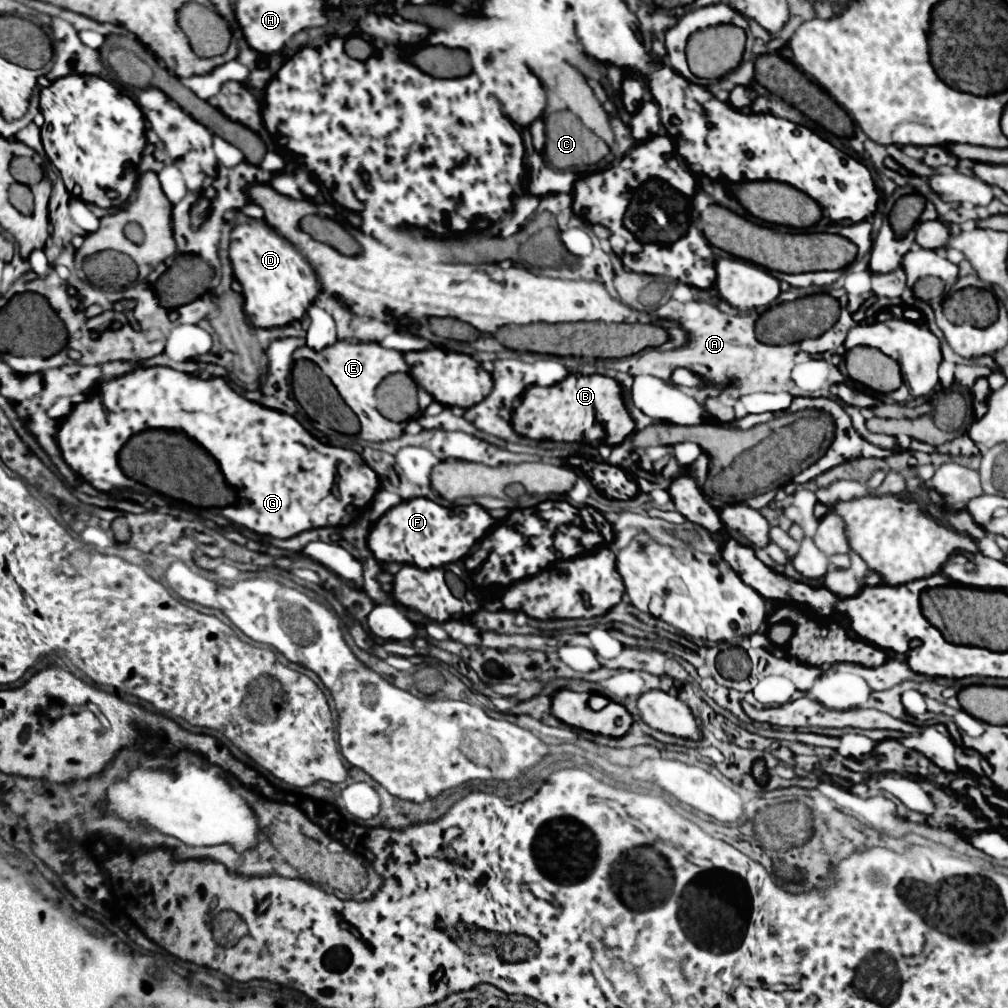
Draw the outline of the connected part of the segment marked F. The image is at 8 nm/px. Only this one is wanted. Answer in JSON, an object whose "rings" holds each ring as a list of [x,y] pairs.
{"rings":[[[410,499],[392,507],[380,521],[372,527],[368,535],[368,547],[380,563],[408,563],[420,569],[444,567],[448,563],[460,561],[484,537],[498,519],[494,519],[484,507],[460,505],[460,507],[442,507],[430,499]]]}

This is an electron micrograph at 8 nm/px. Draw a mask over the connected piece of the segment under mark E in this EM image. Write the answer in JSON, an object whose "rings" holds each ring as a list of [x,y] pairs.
{"rings":[[[350,339],[350,341],[336,341],[334,345],[330,345],[322,351],[314,351],[314,349],[304,345],[298,351],[294,351],[294,359],[310,359],[316,365],[320,365],[320,369],[330,377],[330,381],[336,385],[342,399],[348,403],[348,407],[360,419],[360,425],[362,425],[360,435],[358,435],[360,439],[364,439],[364,441],[388,441],[388,439],[396,439],[402,435],[404,423],[394,423],[394,421],[382,417],[380,411],[376,409],[376,397],[374,397],[378,383],[386,375],[398,373],[398,371],[410,371],[408,363],[404,361],[404,355],[400,351],[386,349],[380,343],[366,343],[366,341]]]}

